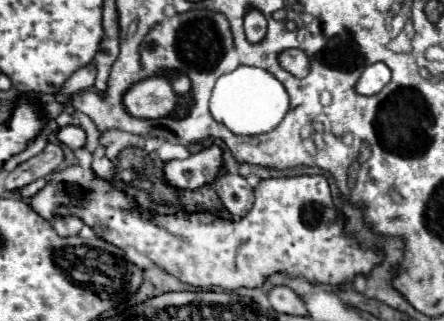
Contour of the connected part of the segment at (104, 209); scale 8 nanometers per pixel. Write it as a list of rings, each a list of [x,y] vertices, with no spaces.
[[[68,166],[68,168],[64,168],[64,170],[60,170],[60,172],[54,172],[52,174],[52,178],[48,180],[48,184],[44,186],[44,190],[40,190],[34,198],[32,198],[32,208],[42,216],[42,218],[46,218],[46,220],[50,220],[52,216],[64,216],[64,214],[72,214],[72,216],[78,216],[78,218],[82,218],[86,224],[90,224],[90,226],[94,226],[94,224],[104,224],[104,226],[108,226],[108,230],[106,232],[102,232],[102,236],[104,236],[104,240],[108,240],[108,242],[112,242],[114,246],[132,246],[132,248],[136,248],[140,254],[144,254],[144,256],[148,256],[156,266],[160,266],[160,268],[164,268],[166,272],[170,272],[174,278],[178,278],[178,280],[182,280],[182,282],[186,282],[186,284],[190,284],[190,286],[194,286],[194,288],[212,288],[212,286],[218,286],[218,288],[222,288],[222,290],[236,290],[236,288],[240,288],[240,286],[246,286],[246,288],[256,288],[256,286],[260,286],[262,284],[262,280],[268,276],[268,274],[274,274],[274,272],[288,272],[290,276],[304,276],[306,280],[310,280],[310,282],[326,282],[326,284],[334,284],[334,286],[338,286],[338,284],[342,284],[342,282],[348,282],[348,280],[352,280],[354,276],[358,276],[358,274],[368,274],[370,272],[370,268],[376,264],[376,262],[380,262],[382,260],[382,256],[376,252],[376,250],[360,250],[358,246],[356,246],[356,240],[352,240],[352,238],[348,238],[344,232],[342,232],[342,220],[338,218],[338,212],[336,212],[336,208],[334,208],[334,202],[332,202],[332,196],[330,196],[330,188],[328,188],[328,182],[326,182],[326,178],[324,176],[294,176],[294,178],[270,178],[270,180],[262,180],[260,184],[258,184],[258,188],[254,190],[254,194],[256,194],[256,200],[254,200],[254,208],[240,220],[240,222],[226,222],[226,220],[216,220],[212,214],[176,214],[176,216],[148,216],[148,214],[144,214],[144,212],[140,212],[140,210],[136,210],[134,206],[132,206],[132,200],[128,198],[128,194],[126,192],[122,192],[122,190],[118,190],[118,188],[114,188],[108,180],[100,180],[100,178],[96,178],[94,176],[94,172],[90,170],[90,168],[82,168],[82,166]]]

